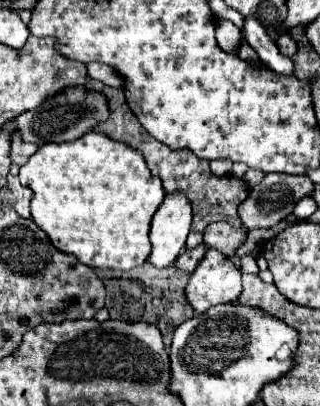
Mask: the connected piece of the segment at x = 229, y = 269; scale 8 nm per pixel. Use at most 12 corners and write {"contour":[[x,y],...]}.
{"contour":[[208,248],[188,280],[196,312],[234,302],[240,270]]}

